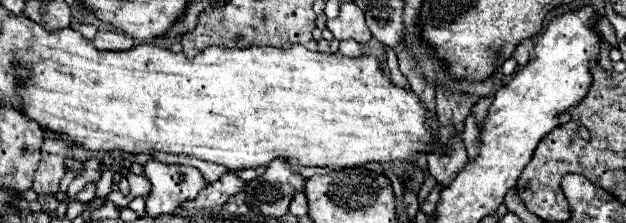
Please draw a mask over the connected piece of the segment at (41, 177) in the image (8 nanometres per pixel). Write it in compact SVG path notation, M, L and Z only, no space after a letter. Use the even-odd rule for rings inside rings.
M47 138L41 148L41 162L33 178L33 190L43 194L57 194L59 182L63 178L65 162L63 162L63 140Z

